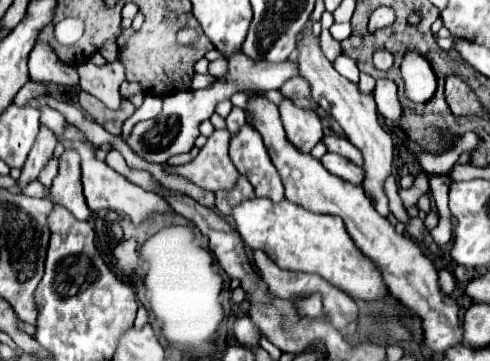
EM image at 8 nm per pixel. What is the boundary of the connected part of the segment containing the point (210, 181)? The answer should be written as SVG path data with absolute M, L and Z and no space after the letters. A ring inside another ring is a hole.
M215 129L213 135L207 139L205 147L201 147L199 155L181 167L183 177L191 179L195 185L207 191L231 189L239 177L235 165L229 159L229 131Z

